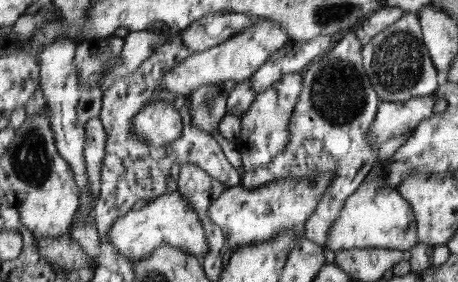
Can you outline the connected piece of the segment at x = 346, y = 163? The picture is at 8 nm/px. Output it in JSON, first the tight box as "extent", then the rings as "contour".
{"extent":[242,30,381,249],"contour":[[[355,30],[348,31],[333,49],[305,69],[303,73],[304,87],[300,92],[291,119],[291,140],[287,148],[279,153],[271,164],[262,167],[261,171],[245,172],[242,178],[243,187],[257,189],[270,183],[270,181],[278,181],[282,177],[304,177],[304,175],[312,173],[314,169],[318,169],[318,171],[335,171],[336,178],[334,182],[322,193],[318,207],[314,209],[314,212],[303,225],[304,237],[315,242],[315,245],[320,245],[323,249],[328,241],[328,233],[330,233],[336,217],[342,211],[343,204],[357,188],[361,187],[362,181],[377,162],[379,147],[372,147],[368,143],[367,137],[370,132],[370,125],[374,123],[374,117],[378,113],[381,99],[378,97],[378,92],[374,89],[370,79],[367,78],[366,70],[363,69],[362,44]]]}

